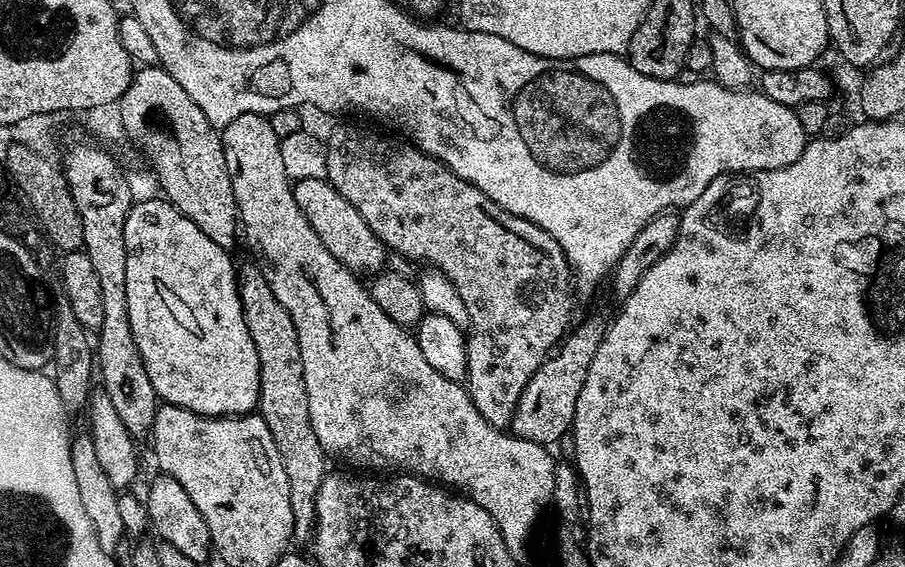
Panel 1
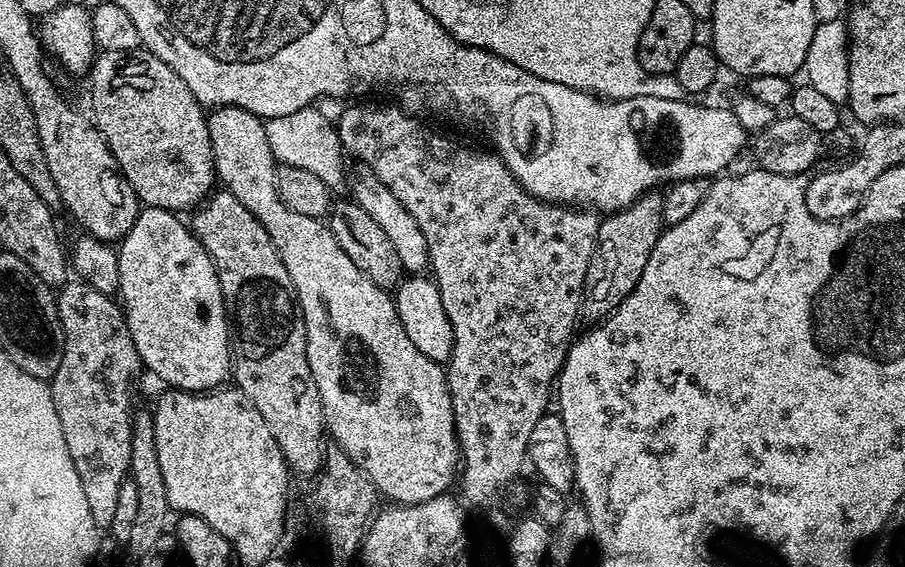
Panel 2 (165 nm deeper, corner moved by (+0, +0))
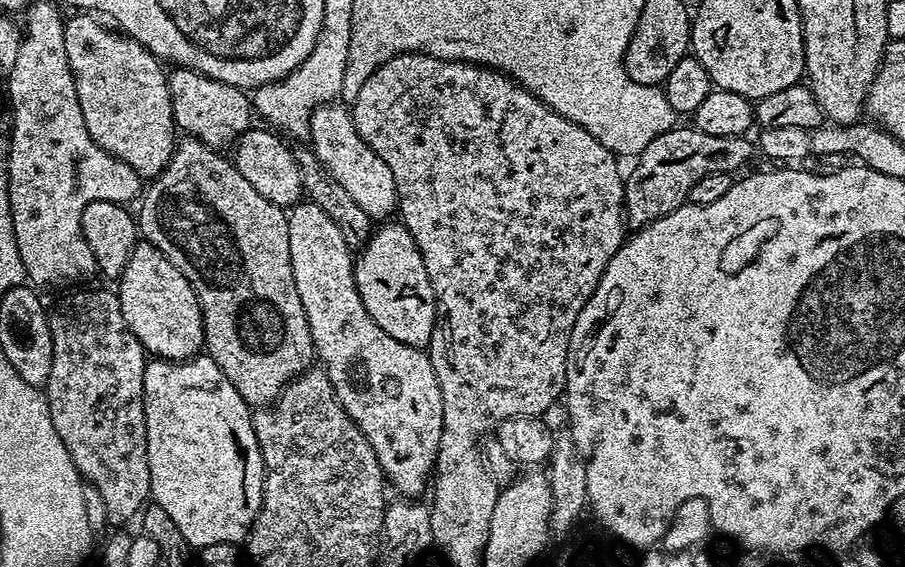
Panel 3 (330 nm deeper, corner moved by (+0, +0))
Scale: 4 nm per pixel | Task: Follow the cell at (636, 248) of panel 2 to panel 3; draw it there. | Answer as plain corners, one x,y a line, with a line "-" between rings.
677,126
663,132
646,150
635,157
632,173
627,173
624,181
624,219
632,230
645,228
658,218
670,214
686,203
694,182
715,172
739,173
744,163
754,152
753,141
747,135
719,136
702,134
694,126

